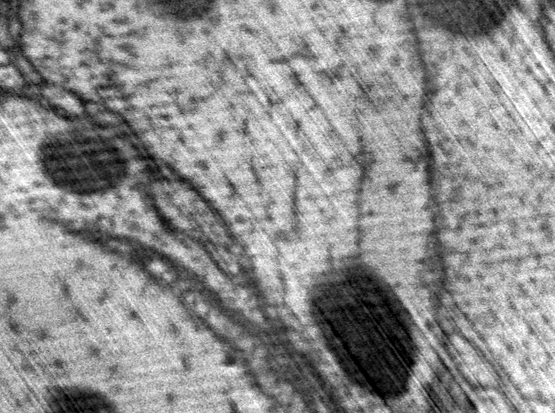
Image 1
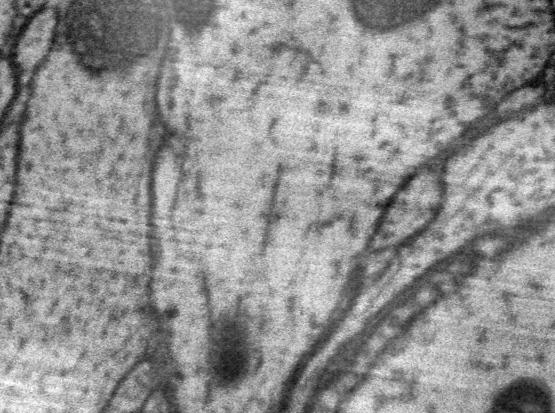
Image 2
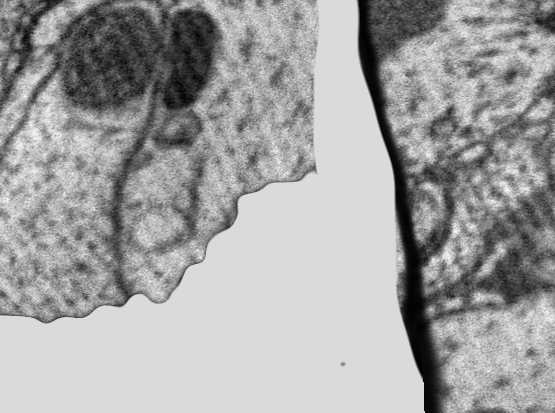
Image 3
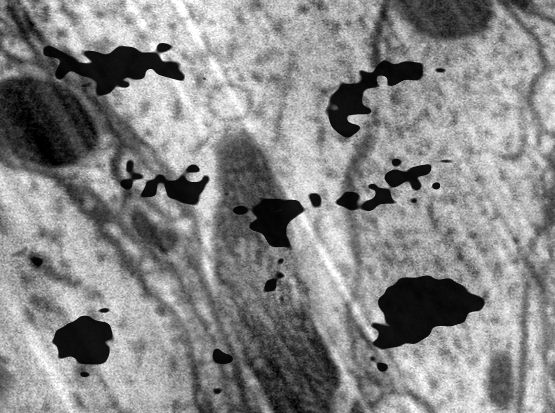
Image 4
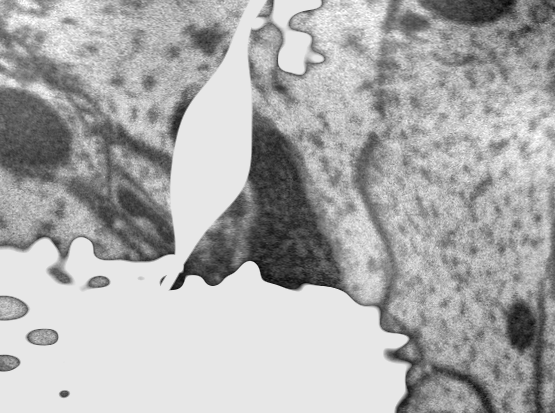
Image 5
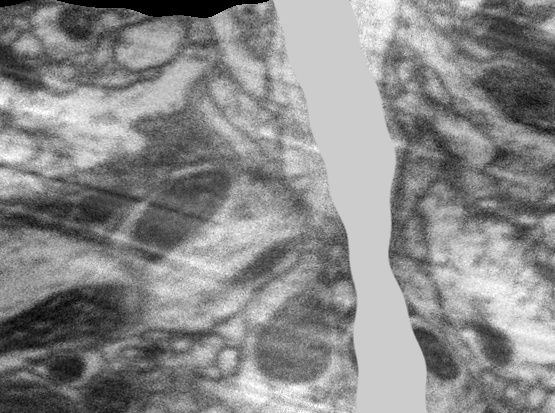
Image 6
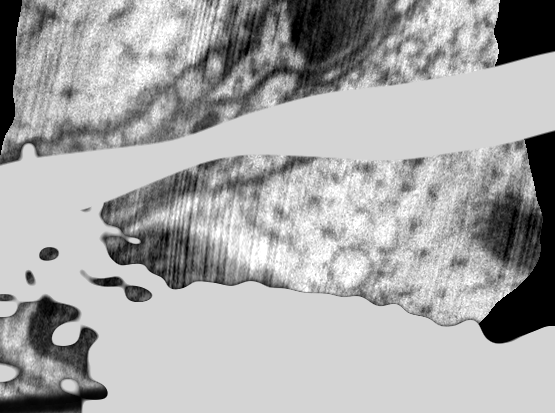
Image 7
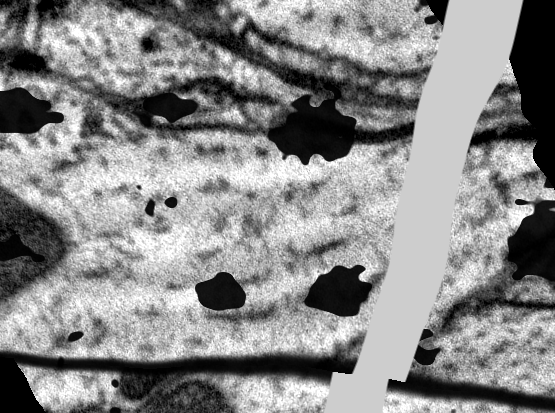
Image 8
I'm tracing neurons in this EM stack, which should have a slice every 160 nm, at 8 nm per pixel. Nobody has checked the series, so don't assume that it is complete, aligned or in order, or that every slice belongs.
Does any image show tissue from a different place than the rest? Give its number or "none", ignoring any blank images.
6

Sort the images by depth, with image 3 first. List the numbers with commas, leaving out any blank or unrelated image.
3, 8, 2, 1, 7, 4, 5

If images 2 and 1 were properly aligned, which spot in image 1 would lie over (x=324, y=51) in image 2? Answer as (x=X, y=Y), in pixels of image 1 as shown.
(x=259, y=52)

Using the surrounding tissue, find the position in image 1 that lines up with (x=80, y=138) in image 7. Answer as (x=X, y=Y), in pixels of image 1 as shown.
(x=267, y=372)

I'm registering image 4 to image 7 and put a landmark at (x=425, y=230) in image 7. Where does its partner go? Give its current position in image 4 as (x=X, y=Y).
(x=184, y=35)

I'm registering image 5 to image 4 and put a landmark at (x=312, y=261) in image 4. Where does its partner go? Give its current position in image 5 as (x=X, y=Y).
(x=363, y=271)

